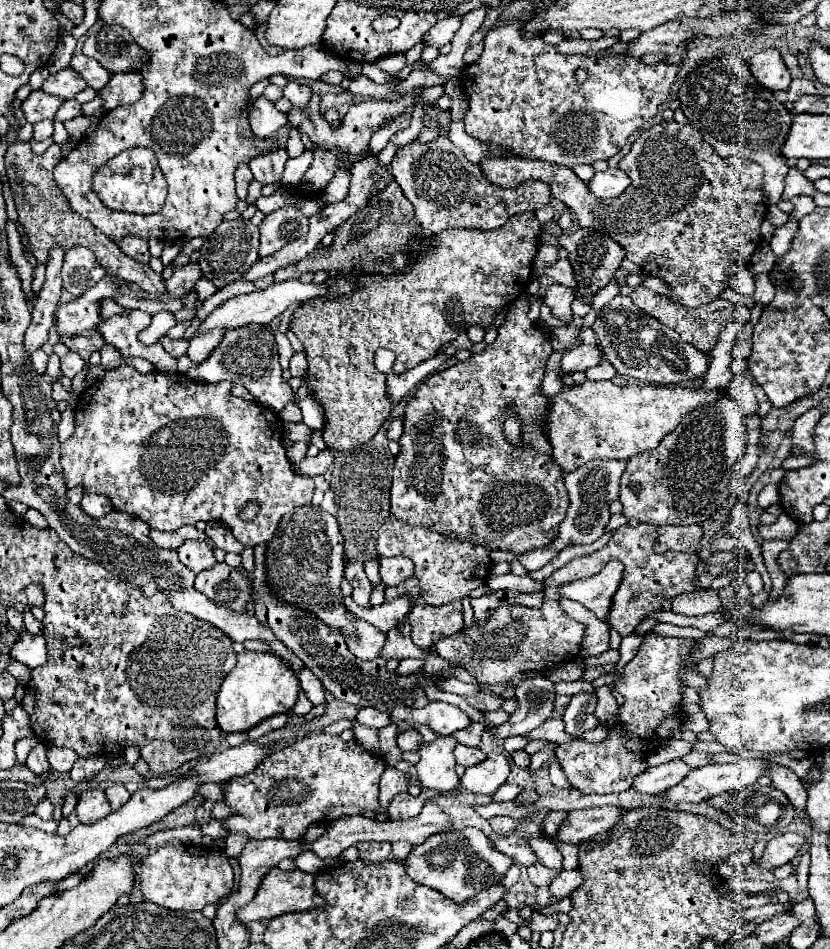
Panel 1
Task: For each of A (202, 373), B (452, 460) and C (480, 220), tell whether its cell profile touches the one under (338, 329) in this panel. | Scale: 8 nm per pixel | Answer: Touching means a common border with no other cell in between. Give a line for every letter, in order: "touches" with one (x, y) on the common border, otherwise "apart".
A: touches (322, 407)
B: touches (515, 300)
C: touches (484, 229)

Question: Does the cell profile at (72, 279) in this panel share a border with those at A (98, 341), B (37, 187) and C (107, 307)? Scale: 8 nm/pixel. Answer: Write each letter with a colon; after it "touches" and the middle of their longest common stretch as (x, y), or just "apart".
A: apart
B: touches (93, 254)
C: apart

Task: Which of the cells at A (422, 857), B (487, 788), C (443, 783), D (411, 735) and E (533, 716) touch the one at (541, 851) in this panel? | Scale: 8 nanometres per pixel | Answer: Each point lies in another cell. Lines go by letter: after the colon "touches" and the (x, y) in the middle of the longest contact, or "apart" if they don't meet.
A: apart
B: apart
C: apart
D: apart
E: apart

